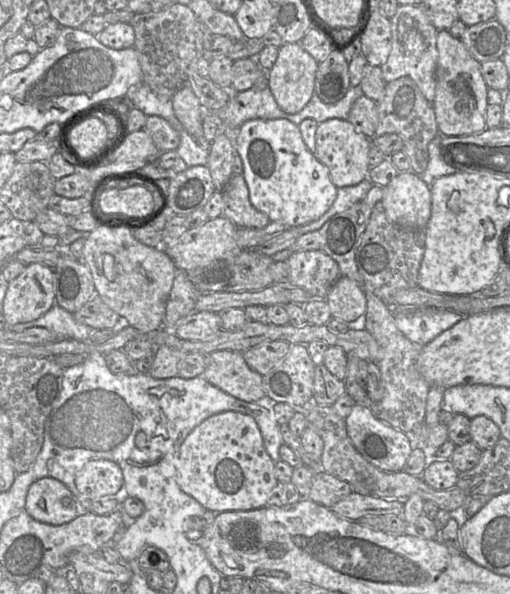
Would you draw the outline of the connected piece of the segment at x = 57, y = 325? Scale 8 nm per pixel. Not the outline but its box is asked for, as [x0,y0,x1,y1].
[25,303,92,342]

